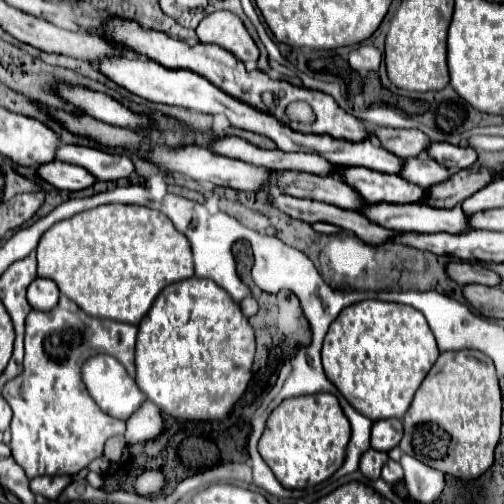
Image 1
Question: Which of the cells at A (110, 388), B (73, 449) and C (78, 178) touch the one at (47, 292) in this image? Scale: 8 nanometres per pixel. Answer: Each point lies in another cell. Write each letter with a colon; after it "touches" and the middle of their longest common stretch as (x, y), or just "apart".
A: apart
B: touches (48, 309)
C: apart

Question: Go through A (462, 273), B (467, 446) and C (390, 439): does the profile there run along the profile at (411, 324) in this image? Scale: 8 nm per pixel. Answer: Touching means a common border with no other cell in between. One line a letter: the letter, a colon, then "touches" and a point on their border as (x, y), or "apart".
A: apart
B: touches (419, 386)
C: touches (388, 418)

